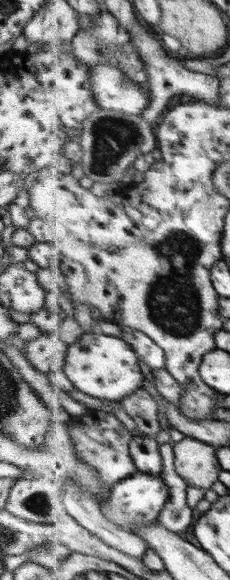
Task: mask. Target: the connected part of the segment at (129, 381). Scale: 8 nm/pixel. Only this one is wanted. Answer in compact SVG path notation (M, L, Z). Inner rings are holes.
M90 331L69 346L59 385L69 387L76 394L82 392L102 401L121 402L141 389L143 378L137 353L131 344L122 337Z

